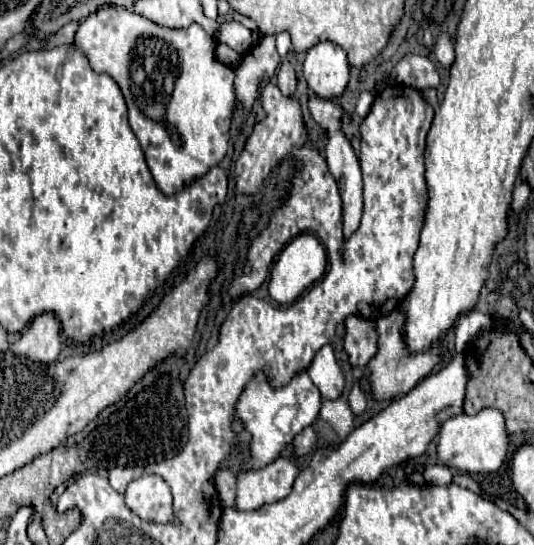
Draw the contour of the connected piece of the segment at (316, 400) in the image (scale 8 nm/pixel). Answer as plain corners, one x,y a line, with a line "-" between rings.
300,371
298,375
294,375
292,381
290,381
288,385
280,387
280,389
272,389
272,387
268,385
268,381
264,379
264,373
258,373
258,375
246,385
246,389
242,392
236,408
238,408
238,415
240,415
242,421
244,421
244,410
245,416
250,416
250,429
246,429
246,431
250,431
250,435
252,435
252,457
250,457
250,465
252,465
254,469
262,469
262,467
270,465
272,461
276,461
276,459
280,457
280,451
282,451
288,443
292,443
292,439
294,439
298,433
302,433
304,427
310,427
312,421
318,417
318,411
320,411
320,391
318,391
316,385
310,381
310,377
308,377
306,371

